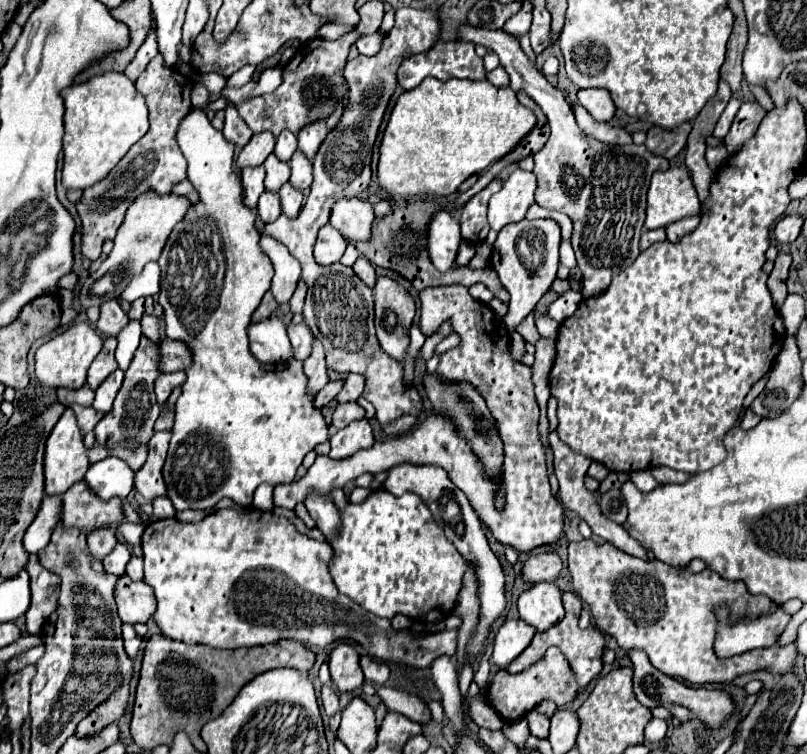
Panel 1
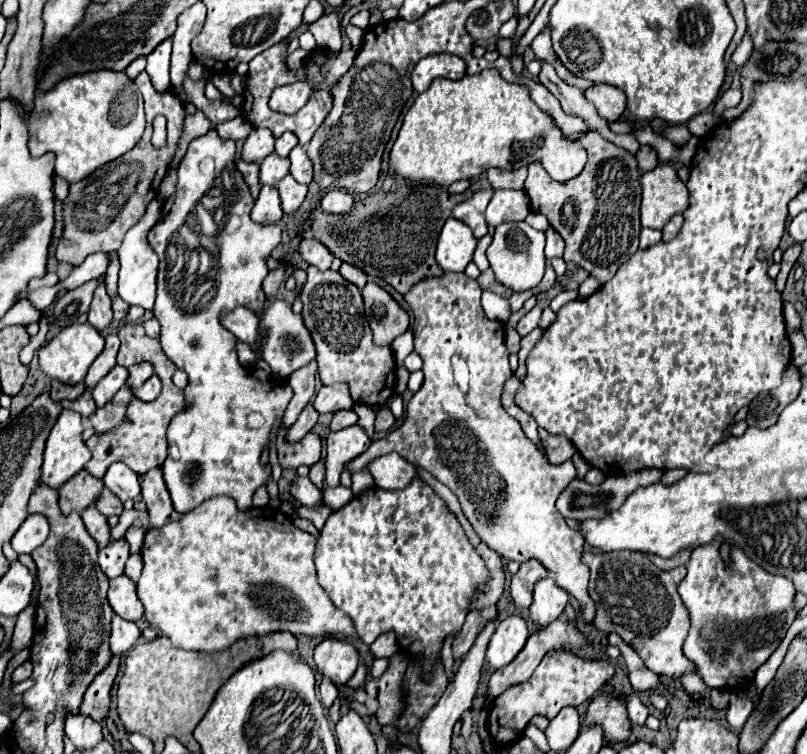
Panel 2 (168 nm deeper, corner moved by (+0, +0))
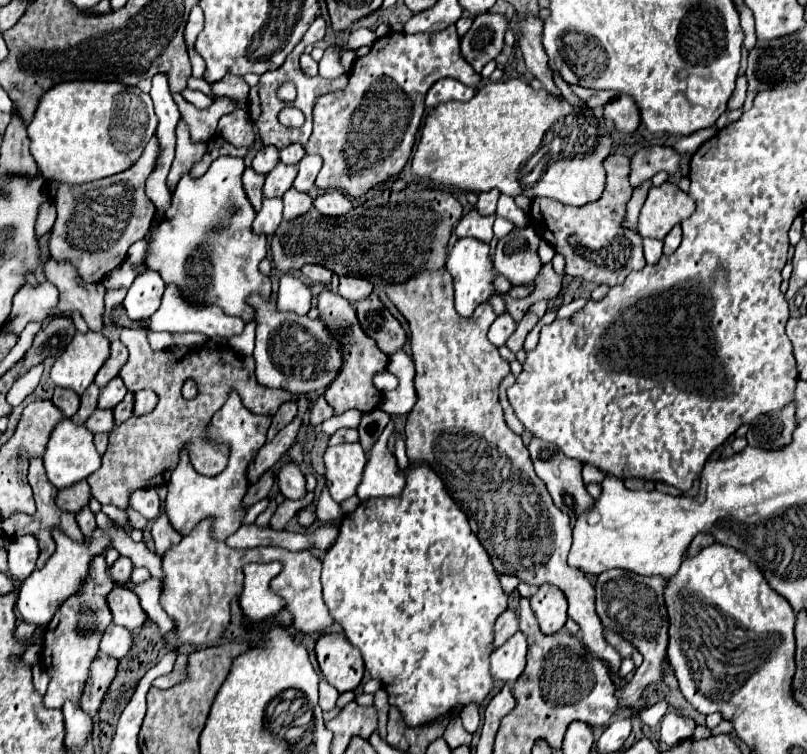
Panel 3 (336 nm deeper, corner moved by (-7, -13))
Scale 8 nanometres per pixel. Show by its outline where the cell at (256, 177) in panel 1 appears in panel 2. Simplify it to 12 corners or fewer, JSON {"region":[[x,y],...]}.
{"region":[[236,163],[252,197],[260,193],[260,167],[258,163]]}

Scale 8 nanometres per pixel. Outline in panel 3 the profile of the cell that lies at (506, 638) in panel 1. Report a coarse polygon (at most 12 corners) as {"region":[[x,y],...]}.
{"region":[[521,632],[491,654],[495,680],[513,684],[525,668]]}

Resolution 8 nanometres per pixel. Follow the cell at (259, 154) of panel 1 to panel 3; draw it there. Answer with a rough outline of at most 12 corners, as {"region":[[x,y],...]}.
{"region":[[263,146],[253,158],[253,170],[269,174],[279,164],[279,150]]}

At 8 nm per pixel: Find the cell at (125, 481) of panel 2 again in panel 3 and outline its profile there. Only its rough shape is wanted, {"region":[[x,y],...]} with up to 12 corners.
{"region":[[155,488],[133,492],[129,506],[149,520],[161,512]]}

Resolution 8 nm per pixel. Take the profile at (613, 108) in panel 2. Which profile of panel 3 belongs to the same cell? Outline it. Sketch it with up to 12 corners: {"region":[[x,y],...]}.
{"region":[[631,96],[603,106],[605,120],[617,132],[635,132],[641,124],[639,106]]}

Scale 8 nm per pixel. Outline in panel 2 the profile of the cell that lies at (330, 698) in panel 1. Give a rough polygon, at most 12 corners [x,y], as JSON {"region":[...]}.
{"region":[[330,679],[320,683],[320,701],[326,709],[338,699],[338,687]]}

